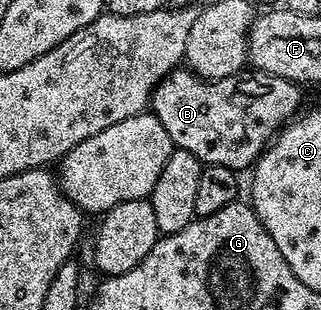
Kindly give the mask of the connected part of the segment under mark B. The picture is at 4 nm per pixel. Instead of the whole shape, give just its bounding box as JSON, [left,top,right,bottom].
[150,67,301,171]

